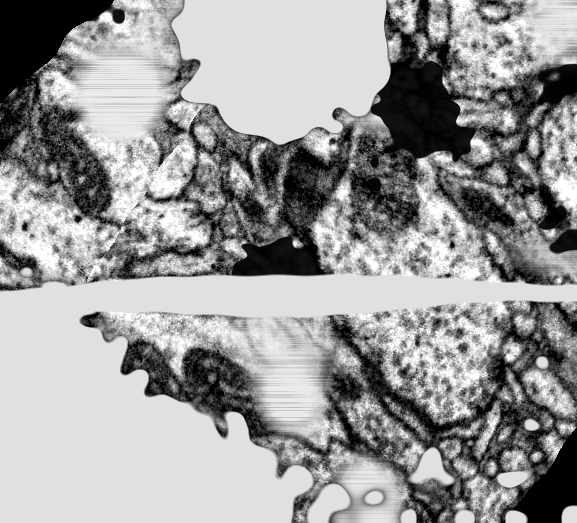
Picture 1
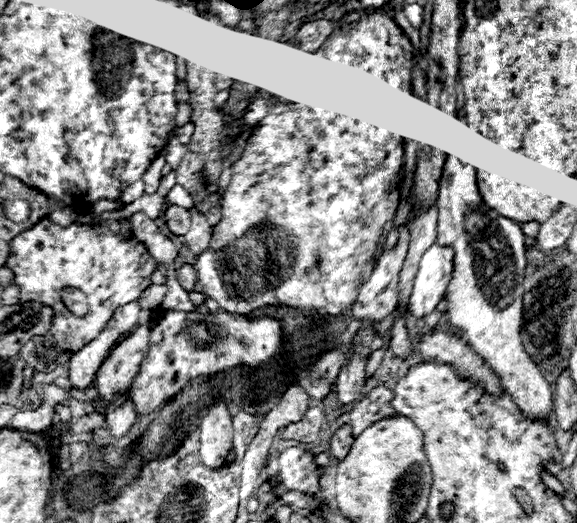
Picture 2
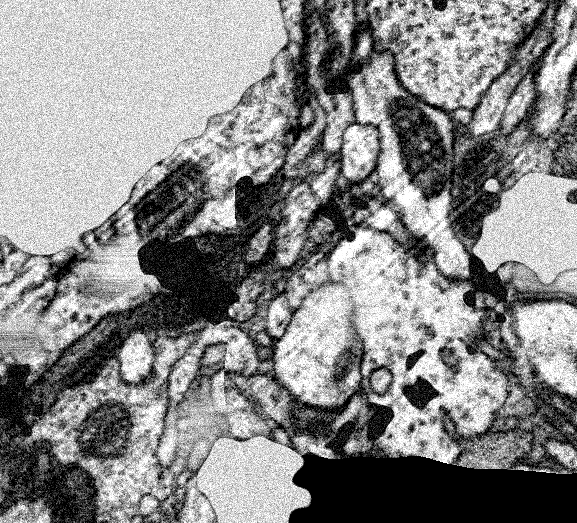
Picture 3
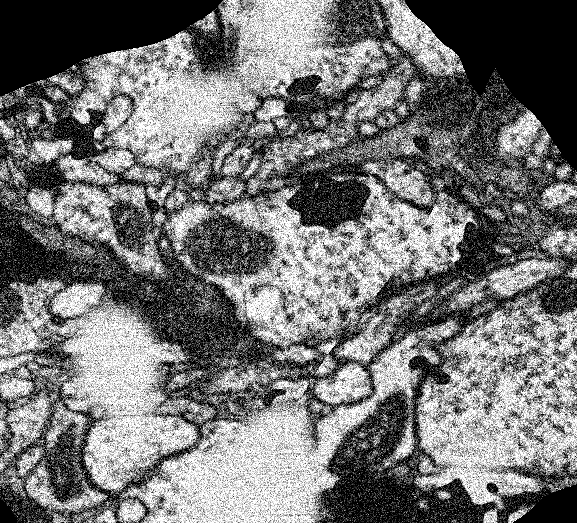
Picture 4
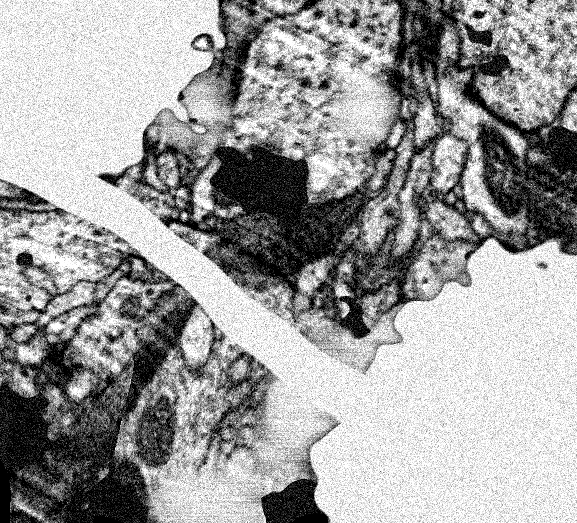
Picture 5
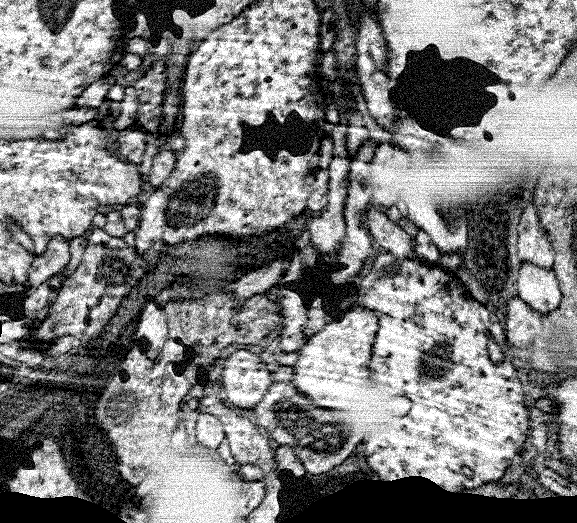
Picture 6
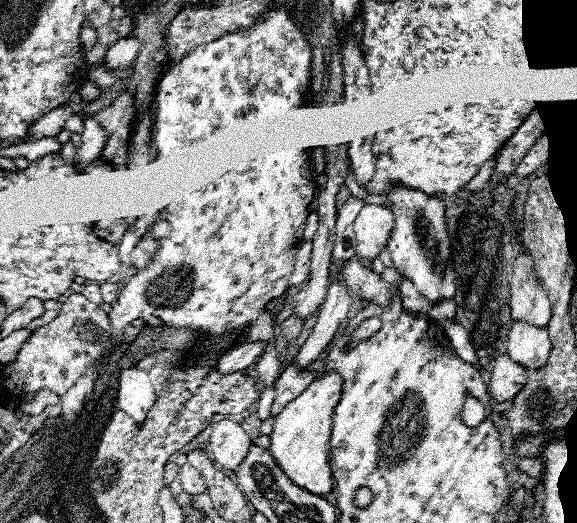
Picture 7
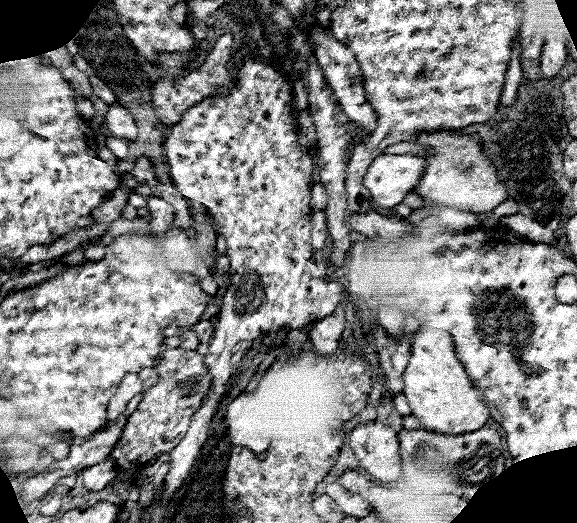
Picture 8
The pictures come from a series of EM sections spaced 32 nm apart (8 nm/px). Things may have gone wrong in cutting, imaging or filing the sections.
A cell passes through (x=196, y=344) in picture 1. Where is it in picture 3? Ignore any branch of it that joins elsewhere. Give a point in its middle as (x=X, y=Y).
(x=417, y=141)

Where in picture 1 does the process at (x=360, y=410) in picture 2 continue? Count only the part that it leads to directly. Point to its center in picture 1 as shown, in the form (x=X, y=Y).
(x=204, y=190)

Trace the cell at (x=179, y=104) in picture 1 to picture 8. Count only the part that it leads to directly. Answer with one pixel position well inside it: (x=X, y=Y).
(x=376, y=446)

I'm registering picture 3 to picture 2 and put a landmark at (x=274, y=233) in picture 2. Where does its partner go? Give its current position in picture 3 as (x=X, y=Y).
(x=190, y=167)

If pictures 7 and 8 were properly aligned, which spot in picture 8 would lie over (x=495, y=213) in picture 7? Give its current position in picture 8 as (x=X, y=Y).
(x=538, y=123)

